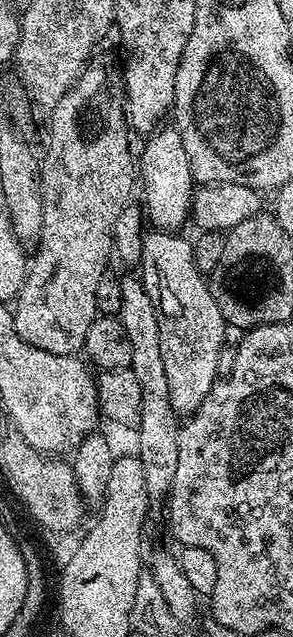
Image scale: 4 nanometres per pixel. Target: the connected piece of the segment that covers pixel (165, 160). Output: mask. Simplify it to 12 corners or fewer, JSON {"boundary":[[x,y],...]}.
{"boundary":[[176,127],[139,152],[144,211],[177,230],[193,211],[195,181]]}

